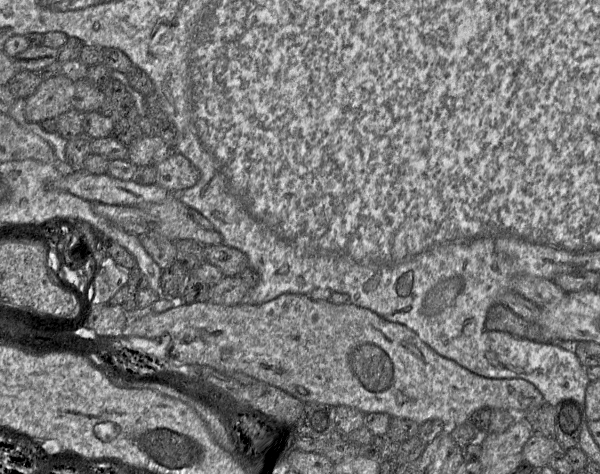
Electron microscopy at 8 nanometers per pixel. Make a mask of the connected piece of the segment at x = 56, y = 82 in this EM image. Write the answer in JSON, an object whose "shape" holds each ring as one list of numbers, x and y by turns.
{"shape":[[62,74,43,79,38,88,25,99,26,119,42,122,69,111,73,108,74,84]]}

